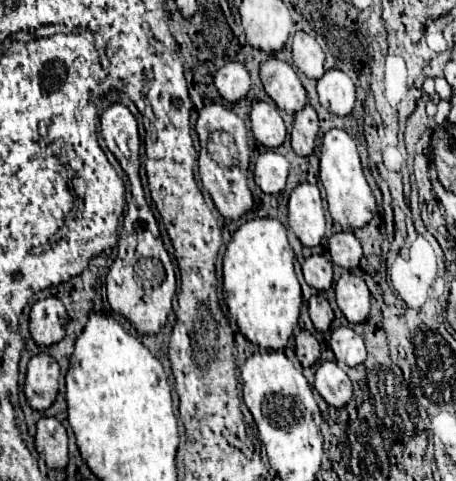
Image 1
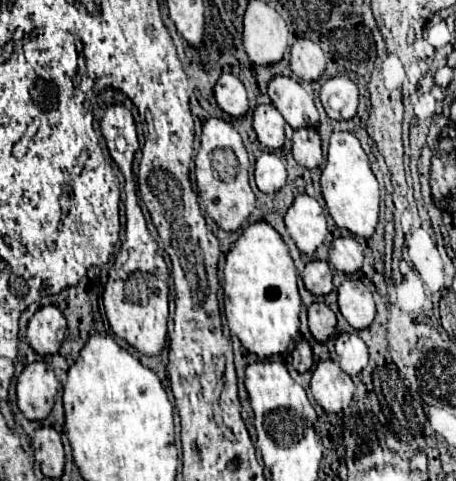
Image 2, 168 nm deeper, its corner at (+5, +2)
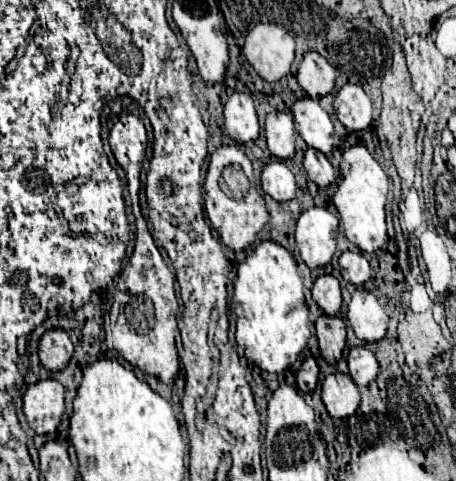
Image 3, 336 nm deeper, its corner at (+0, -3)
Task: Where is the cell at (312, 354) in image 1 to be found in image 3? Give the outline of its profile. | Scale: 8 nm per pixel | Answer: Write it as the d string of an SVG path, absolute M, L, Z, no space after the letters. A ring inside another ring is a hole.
M312 356L304 358L298 374L296 374L296 384L302 392L312 392L318 384L318 364Z

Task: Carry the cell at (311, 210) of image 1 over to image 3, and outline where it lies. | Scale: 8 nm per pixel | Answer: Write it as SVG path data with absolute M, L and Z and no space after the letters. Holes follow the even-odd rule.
M308 208L296 222L296 246L308 268L324 266L336 252L338 218L326 208Z

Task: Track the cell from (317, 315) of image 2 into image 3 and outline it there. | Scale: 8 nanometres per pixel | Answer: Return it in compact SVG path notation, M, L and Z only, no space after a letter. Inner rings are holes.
M322 314L314 324L320 342L320 354L330 364L338 362L342 358L342 350L346 344L346 324L342 322L342 318L328 314Z

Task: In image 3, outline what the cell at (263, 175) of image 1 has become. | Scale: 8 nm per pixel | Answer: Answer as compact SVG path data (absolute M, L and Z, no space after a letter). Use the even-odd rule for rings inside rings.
M280 160L266 164L262 170L262 190L278 202L292 200L296 194L296 182L292 170Z

